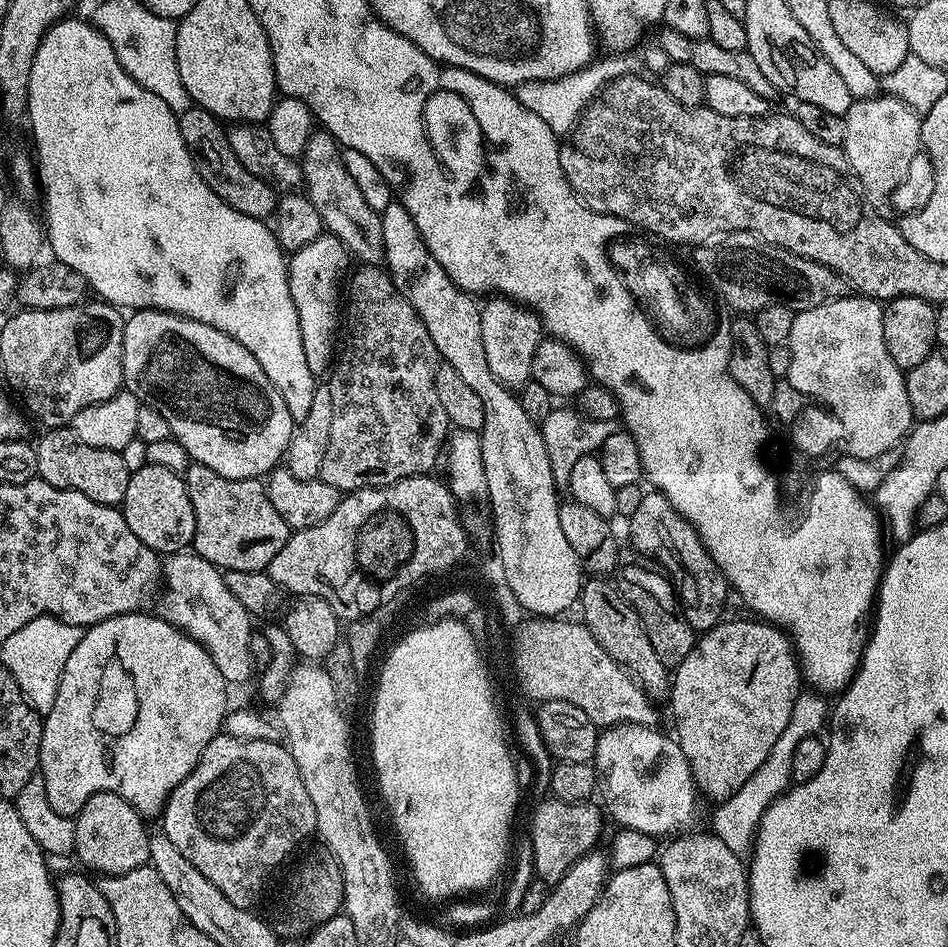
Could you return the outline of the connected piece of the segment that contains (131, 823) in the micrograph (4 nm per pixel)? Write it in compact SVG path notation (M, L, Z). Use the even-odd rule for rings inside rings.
M99 792L94 794L82 806L82 810L77 812L75 817L74 856L85 864L85 869L93 868L104 876L125 876L130 870L145 867L149 863L148 837L149 829L144 829L145 817L137 812L130 802L126 802L117 792Z

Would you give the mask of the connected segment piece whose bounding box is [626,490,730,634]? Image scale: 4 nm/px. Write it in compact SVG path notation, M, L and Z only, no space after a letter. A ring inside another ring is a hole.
M655 490L645 491L638 510L627 517L626 524L633 546L642 555L649 556L644 558L663 569L668 579L675 584L676 594L680 597L680 609L684 611L686 622L690 622L692 629L703 634L719 624L725 615L724 603L730 597L730 585L706 550L702 538L696 533L696 527L686 518L682 518L678 510L674 510L663 492Z

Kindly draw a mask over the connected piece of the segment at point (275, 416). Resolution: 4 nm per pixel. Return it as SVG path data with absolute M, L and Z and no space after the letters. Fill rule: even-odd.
M145 308L133 311L125 319L122 350L123 387L170 422L172 439L183 446L189 461L214 470L222 478L254 480L267 477L285 459L294 431L292 415L286 410L286 402L282 402L282 394L274 390L274 382L266 378L266 370L258 366L258 358L242 342L197 320Z

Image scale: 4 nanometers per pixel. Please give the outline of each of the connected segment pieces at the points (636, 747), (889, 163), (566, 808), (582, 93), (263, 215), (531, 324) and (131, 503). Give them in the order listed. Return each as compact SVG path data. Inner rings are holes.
M615 724L612 727L605 727L598 738L594 767L602 796L604 792L603 807L611 819L613 816L617 820L620 828L641 831L642 834L657 838L663 836L672 838L683 833L687 829L684 827L695 818L698 789L696 779L692 777L692 771L686 762L686 754L682 754L679 744L671 735L663 736L658 731L657 727L636 724Z
M877 94L865 100L853 100L850 110L843 116L846 122L846 138L842 145L847 167L852 167L851 175L861 180L872 192L888 196L904 180L904 175L912 168L916 155L922 152L922 116L906 102L887 94Z
M555 798L547 799L537 806L532 816L532 864L539 879L549 886L555 886L580 858L599 845L596 843L600 840L606 816L592 802L575 804Z
M608 59L612 60L604 60L601 64L593 62L587 68L581 68L579 72L572 72L569 76L563 76L557 80L531 80L525 84L520 84L514 89L516 100L522 106L526 106L526 110L538 114L538 118L542 118L542 122L546 122L546 126L550 126L550 130L555 132L557 137L567 137L572 129L580 123L585 108L612 81L619 80L621 76L625 75L626 68L620 61L623 59Z
M195 106L179 113L178 119L182 142L186 142L196 163L198 174L202 174L206 186L210 186L210 190L214 190L214 194L218 194L218 198L222 198L227 204L234 206L234 210L238 210L242 214L250 214L250 218L267 221L276 210L277 189L262 182L262 178L250 174L250 170L246 170L246 166L242 166L242 162L238 162L238 154L234 154L234 150L230 146L225 125L215 116L211 116L206 109Z
M499 294L485 299L480 309L482 322L482 346L486 349L486 362L494 373L494 378L508 388L519 390L526 387L532 380L534 354L538 350L540 341L545 339L546 333L540 317L530 308L516 303L506 296Z
M147 463L128 477L122 511L126 526L134 530L138 542L158 554L183 552L194 538L194 506L184 485L184 477L174 470Z

